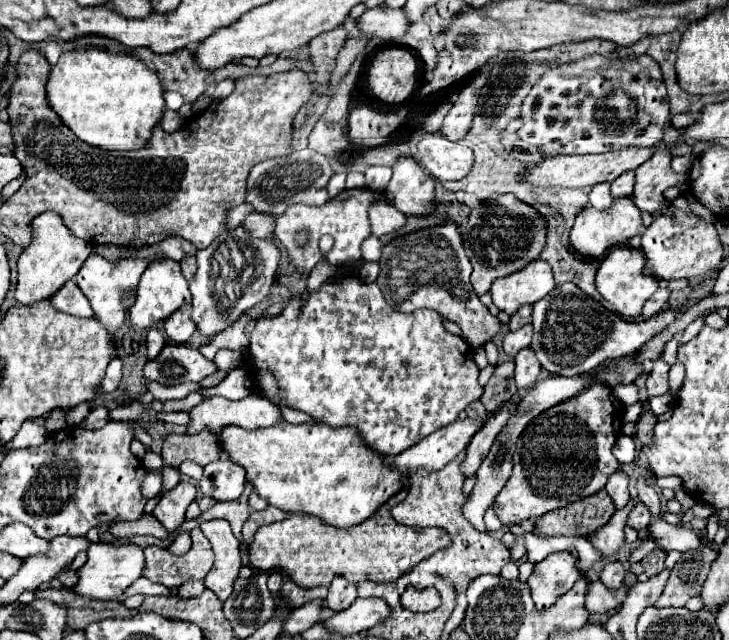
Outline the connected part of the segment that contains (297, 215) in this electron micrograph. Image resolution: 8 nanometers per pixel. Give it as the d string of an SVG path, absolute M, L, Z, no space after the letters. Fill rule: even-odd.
M346 189L342 195L332 197L324 205L302 205L302 203L292 203L288 209L276 219L276 239L288 249L290 259L294 261L296 269L302 273L310 273L310 269L324 257L320 253L318 241L322 235L332 235L334 247L330 253L326 253L326 259L330 265L342 265L342 263L352 263L362 259L360 255L360 243L370 235L370 223L368 223L368 207L376 199L376 195L370 189ZM300 231L308 231L308 243L298 245L296 235Z

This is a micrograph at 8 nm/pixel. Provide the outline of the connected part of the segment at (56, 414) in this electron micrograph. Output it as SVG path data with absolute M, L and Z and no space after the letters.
M52 409L52 413L48 413L48 417L44 419L44 427L48 431L58 431L58 429L64 429L66 427L66 411L68 409Z

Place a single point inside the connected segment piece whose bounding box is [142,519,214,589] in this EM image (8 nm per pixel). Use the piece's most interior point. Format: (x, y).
(162, 567)

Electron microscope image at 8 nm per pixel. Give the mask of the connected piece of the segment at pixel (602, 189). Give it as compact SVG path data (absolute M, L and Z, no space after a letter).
M596 183L590 189L590 203L596 209L608 209L612 205L612 195L610 195L610 183Z

